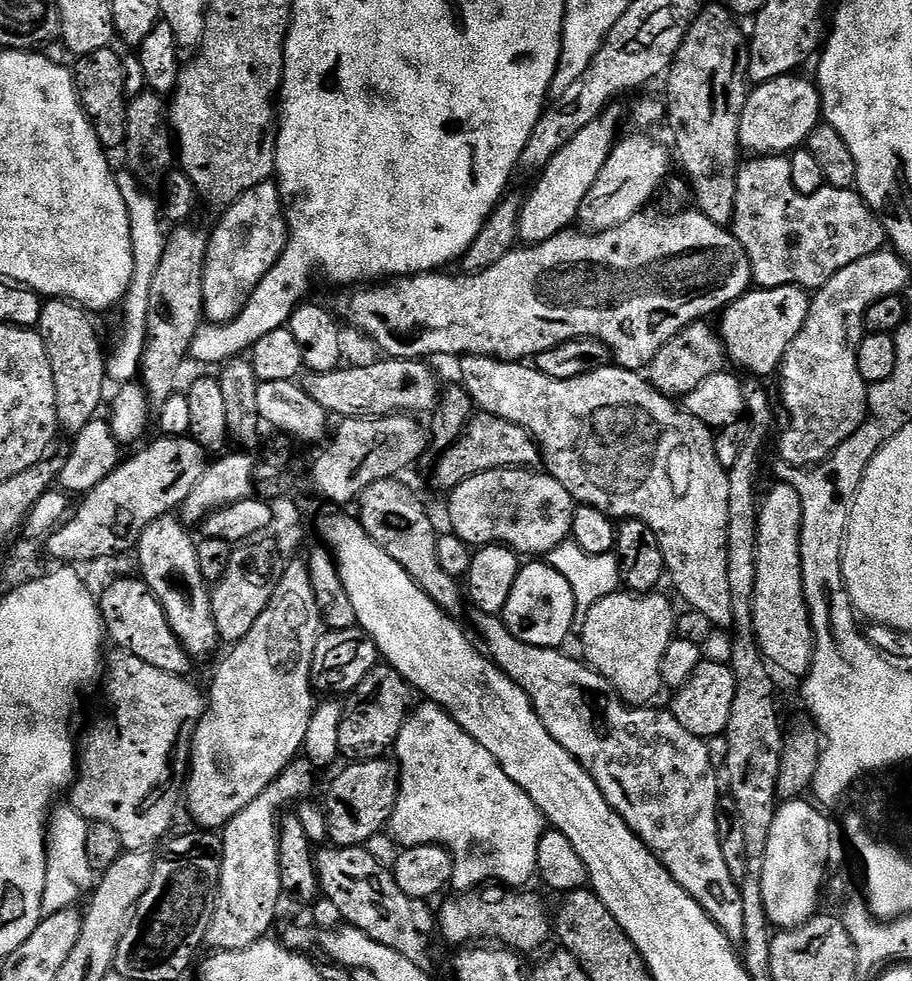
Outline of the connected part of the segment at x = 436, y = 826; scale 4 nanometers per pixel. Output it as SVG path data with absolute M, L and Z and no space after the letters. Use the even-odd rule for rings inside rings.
M421 701L411 711L396 739L394 758L400 773L399 794L389 820L390 834L404 848L440 845L452 852L454 874L451 889L463 894L475 891L490 878L505 887L520 890L537 875L538 845L548 831L548 823L533 800L516 782L506 776L497 760L465 730L440 704ZM470 844L489 848L492 858L468 858Z

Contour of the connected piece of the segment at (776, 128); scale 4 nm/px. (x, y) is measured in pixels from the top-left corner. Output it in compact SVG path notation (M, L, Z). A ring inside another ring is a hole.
M800 74L779 76L765 84L755 85L748 93L748 101L740 119L740 147L752 154L791 154L807 141L808 135L822 120L820 89L811 79L803 80Z

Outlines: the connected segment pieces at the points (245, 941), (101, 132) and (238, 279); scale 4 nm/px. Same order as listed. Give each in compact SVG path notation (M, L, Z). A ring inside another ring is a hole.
M307 758L293 760L262 794L234 815L222 829L224 853L220 863L220 889L216 895L214 918L206 941L217 952L246 950L265 939L276 920L276 907L282 901L282 882L278 874L278 846L283 804L295 805L312 792L314 765ZM304 796L304 797L303 797ZM296 800L296 801L295 801Z
M109 46L102 50L94 50L94 54L81 56L74 64L76 93L80 99L80 105L105 150L113 150L112 148L120 150L124 147L126 114L130 99L126 94L124 56L116 53L114 49L115 47Z
M272 180L254 186L254 190L246 190L246 194L227 205L223 212L224 217L217 222L216 229L211 229L204 267L203 315L214 324L230 322L241 312L252 297L252 291L256 289L258 282L266 278L266 274L276 265L284 247L288 245L288 217L284 199L280 197L280 185Z

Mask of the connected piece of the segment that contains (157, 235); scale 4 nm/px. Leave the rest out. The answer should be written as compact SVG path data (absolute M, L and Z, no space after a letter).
M130 170L116 172L118 191L122 193L122 202L126 202L126 210L130 218L130 242L134 254L134 274L124 295L124 325L120 328L120 341L116 349L107 353L108 379L116 386L133 383L140 375L140 362L148 337L148 315L150 314L150 286L154 283L154 274L162 262L162 252L166 243L165 221L162 219L162 204L147 192L145 185L136 179Z

